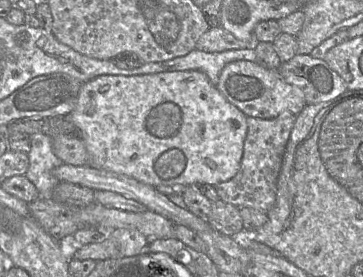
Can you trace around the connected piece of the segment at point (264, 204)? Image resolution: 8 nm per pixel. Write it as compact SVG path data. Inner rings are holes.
M284 114L273 119L247 117L248 130L240 169L229 181L214 185L220 200L237 208L250 207L263 213L273 208L282 161L296 116Z

